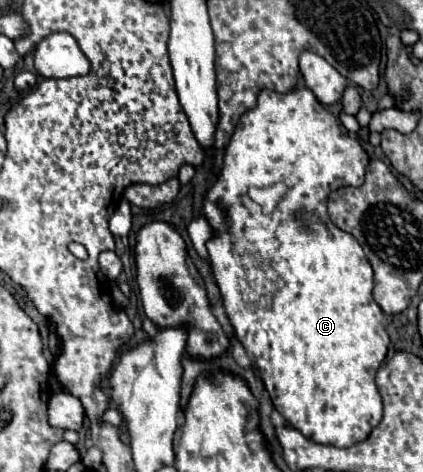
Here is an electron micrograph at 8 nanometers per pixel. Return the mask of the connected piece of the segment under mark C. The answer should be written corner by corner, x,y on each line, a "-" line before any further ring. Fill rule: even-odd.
307,87
293,89
289,93
277,93
277,91
263,89
263,91
259,91
257,105
253,109
245,111
241,115
241,119
237,121
235,133
231,135
231,141
229,141
229,145
225,149
225,155
223,155
221,173
219,173
217,181
205,191
205,197
203,197
203,203
201,203
201,211
203,211
205,219
209,221
209,225
213,227
213,237
207,241
207,251
209,251
211,271
213,271
215,283
217,283
221,299
223,299
223,307
227,311
229,323
235,329
237,339
245,347
247,355
255,361
257,371
259,371
259,375
265,383
265,389
269,391
269,397
271,397
275,409
279,411
279,407
281,407
281,415
297,431
301,431
307,439
311,439
315,443
335,445
335,447
351,447
359,441
365,441
383,417
383,403
381,403
381,395
377,391
375,376
379,365
383,363
385,355
387,355
389,335
383,327
383,311
371,297
373,269
371,269
371,263
369,263
363,247
357,243
357,239
353,235
337,229
333,225
333,221
329,219
329,213
327,213
329,193
337,191
339,187
361,185
363,179
365,179
367,163
369,163
369,157
367,157
367,153
365,153
359,139
341,129
339,121
315,99
313,91
309,91
-
275,183
285,183
287,193
279,201
279,205
273,209
273,213
261,215
261,207
247,197
247,189
249,187
263,189
263,187
269,187
269,185
275,185

